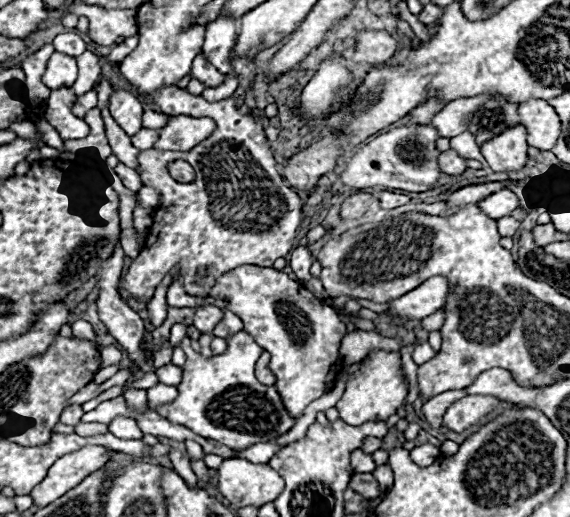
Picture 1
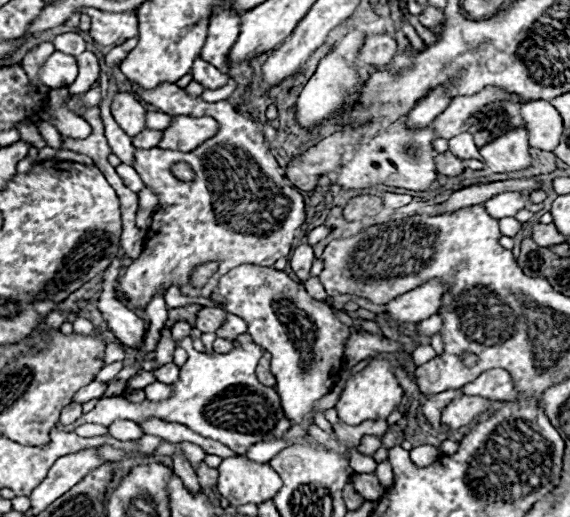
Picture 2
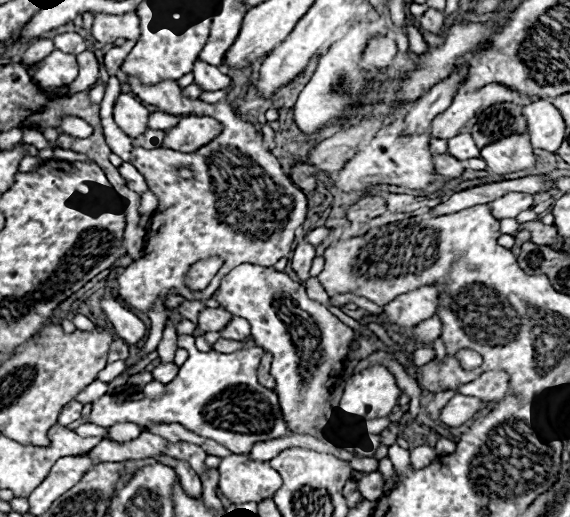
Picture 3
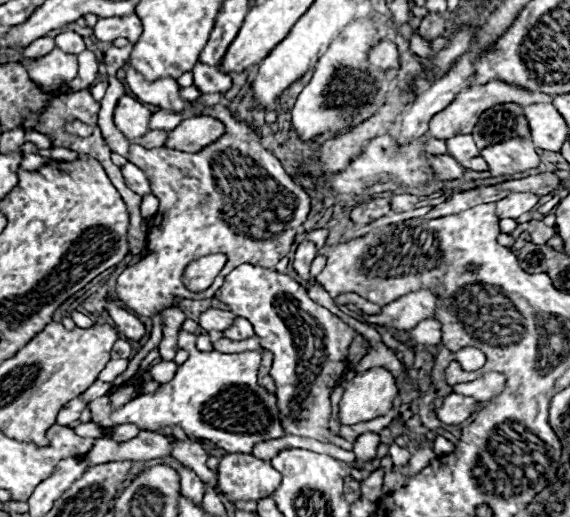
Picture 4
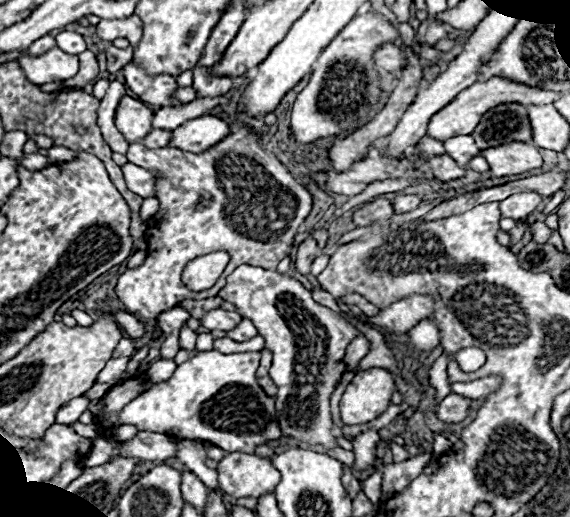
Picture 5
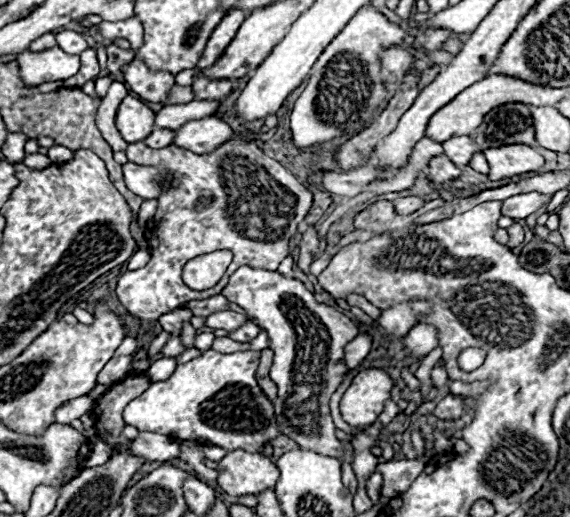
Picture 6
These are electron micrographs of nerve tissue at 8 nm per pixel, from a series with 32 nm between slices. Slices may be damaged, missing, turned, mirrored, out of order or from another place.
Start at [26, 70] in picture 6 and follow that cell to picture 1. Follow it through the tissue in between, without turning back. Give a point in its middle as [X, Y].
[62, 73]

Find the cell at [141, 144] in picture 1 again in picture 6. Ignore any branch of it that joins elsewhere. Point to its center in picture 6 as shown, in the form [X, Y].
[160, 138]

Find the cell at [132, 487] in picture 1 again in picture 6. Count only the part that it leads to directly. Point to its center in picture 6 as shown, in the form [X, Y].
[150, 510]

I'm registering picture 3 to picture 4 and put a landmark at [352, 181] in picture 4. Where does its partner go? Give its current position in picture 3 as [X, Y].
[352, 181]

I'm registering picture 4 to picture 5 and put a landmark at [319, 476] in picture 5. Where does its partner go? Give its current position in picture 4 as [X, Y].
[319, 476]

